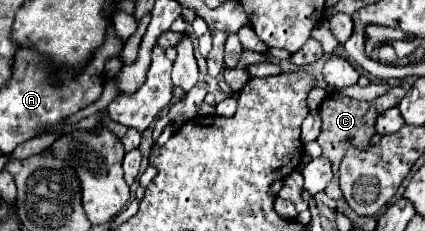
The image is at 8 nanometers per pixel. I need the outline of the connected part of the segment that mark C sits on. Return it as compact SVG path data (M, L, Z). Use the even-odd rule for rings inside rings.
M392 88L388 94L372 100L372 102L358 102L354 98L348 98L348 96L340 96L340 94L332 94L328 96L322 104L320 104L320 110L322 110L322 134L318 138L318 144L322 146L324 150L324 156L331 162L332 170L334 170L334 178L332 182L326 186L326 194L328 198L332 200L340 200L342 198L342 190L338 186L338 166L340 166L340 160L344 156L344 152L348 148L360 148L360 150L368 149L368 140L374 136L374 120L388 108L396 106L400 102L400 98L406 94L404 88Z

